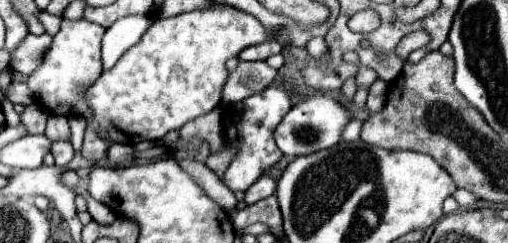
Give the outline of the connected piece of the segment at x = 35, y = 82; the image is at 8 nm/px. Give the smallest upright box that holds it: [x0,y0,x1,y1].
[28,18,104,122]

